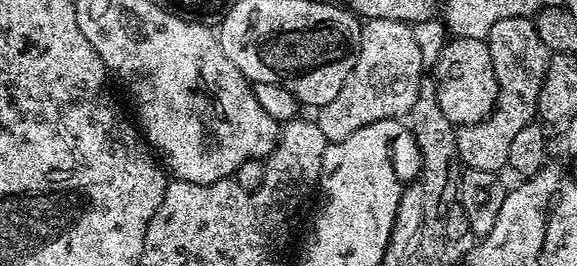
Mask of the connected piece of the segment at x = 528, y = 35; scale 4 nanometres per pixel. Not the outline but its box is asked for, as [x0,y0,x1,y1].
[456,16,550,172]

